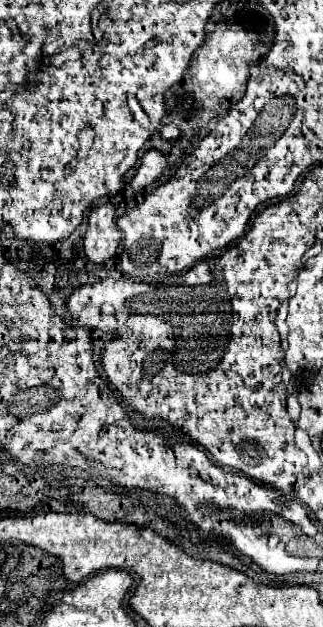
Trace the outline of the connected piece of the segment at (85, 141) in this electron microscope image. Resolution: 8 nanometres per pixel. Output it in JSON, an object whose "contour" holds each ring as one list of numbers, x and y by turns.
{"contour":[[86,127,79,134,79,147,81,147,81,151,89,151,93,147,93,141,95,141,95,132,90,127]]}

